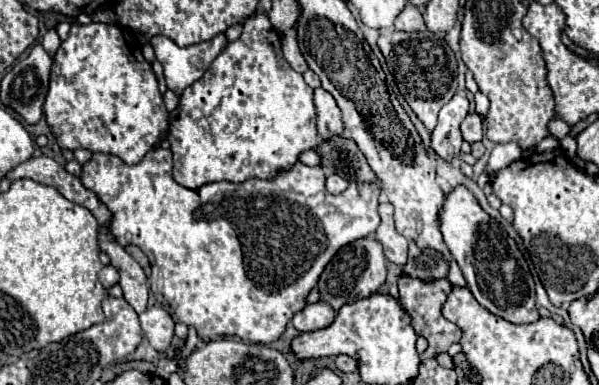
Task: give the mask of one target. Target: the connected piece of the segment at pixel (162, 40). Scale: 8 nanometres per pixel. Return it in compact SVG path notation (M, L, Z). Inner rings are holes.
M156 35L150 39L150 43L156 51L156 59L164 65L168 89L180 95L188 85L192 85L206 73L214 57L224 49L228 41L224 35L216 35L210 41L180 49L172 39Z

